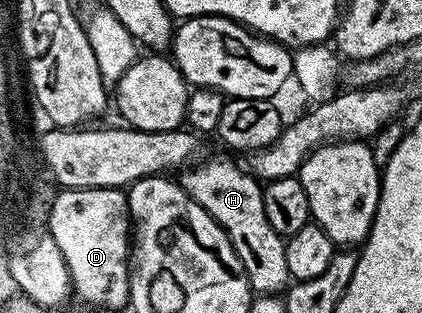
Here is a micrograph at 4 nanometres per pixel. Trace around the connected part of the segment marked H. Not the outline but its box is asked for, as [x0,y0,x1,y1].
[179,158,290,296]

